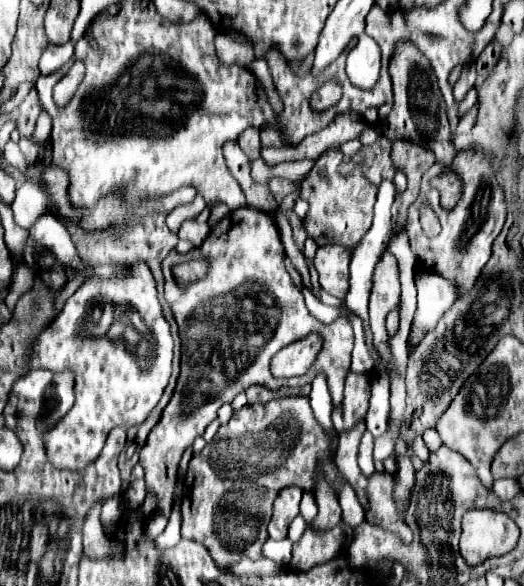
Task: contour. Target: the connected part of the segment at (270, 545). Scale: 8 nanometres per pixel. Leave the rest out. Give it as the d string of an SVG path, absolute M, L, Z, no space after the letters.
M267 538L267 542L263 544L261 554L263 554L263 558L267 558L267 560L273 560L273 562L277 562L277 564L287 566L289 560L291 560L291 550L293 550L293 544L291 544L287 538L281 540L281 542L271 542L271 540Z

